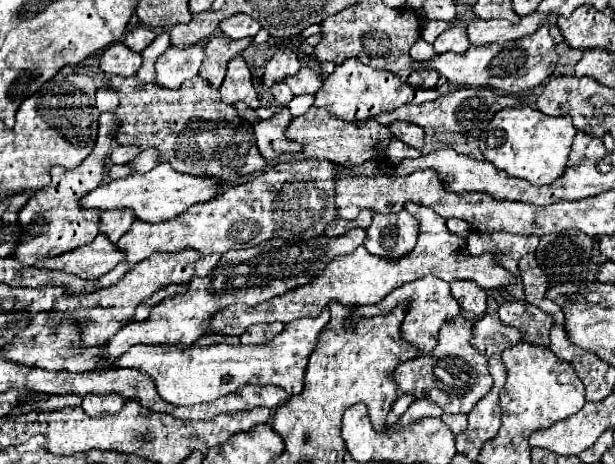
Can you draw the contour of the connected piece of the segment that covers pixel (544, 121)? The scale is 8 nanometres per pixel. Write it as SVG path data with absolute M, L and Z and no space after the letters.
M531 106L499 110L489 122L487 136L479 138L485 160L515 178L523 178L535 186L545 186L563 176L573 138L577 134L571 118L547 118Z

